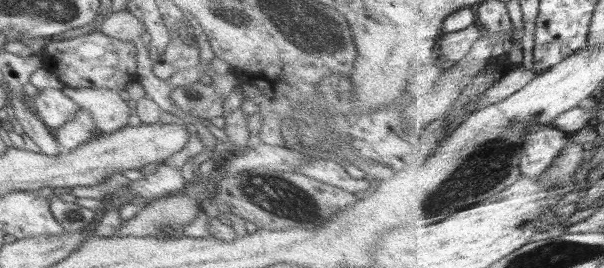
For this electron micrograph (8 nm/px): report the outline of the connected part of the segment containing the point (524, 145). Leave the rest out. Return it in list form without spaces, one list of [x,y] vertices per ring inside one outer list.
[[[541,126],[521,139],[521,171],[527,177],[540,177],[565,151],[568,133],[555,126]]]

